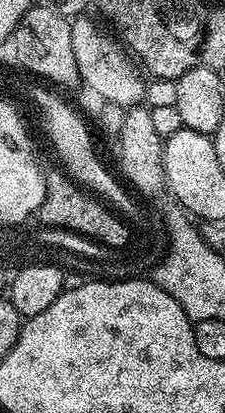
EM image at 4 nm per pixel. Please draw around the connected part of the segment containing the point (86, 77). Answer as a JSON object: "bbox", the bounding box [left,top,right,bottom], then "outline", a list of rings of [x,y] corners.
{"bbox":[71,19,146,110],"outline":[[[74,19],[71,30],[71,46],[75,50],[80,83],[94,89],[100,97],[117,103],[125,110],[140,105],[144,101],[141,99],[145,96],[146,80],[142,69],[134,63],[130,53],[126,51],[116,35],[108,31],[105,33],[95,21],[85,19]]]}

